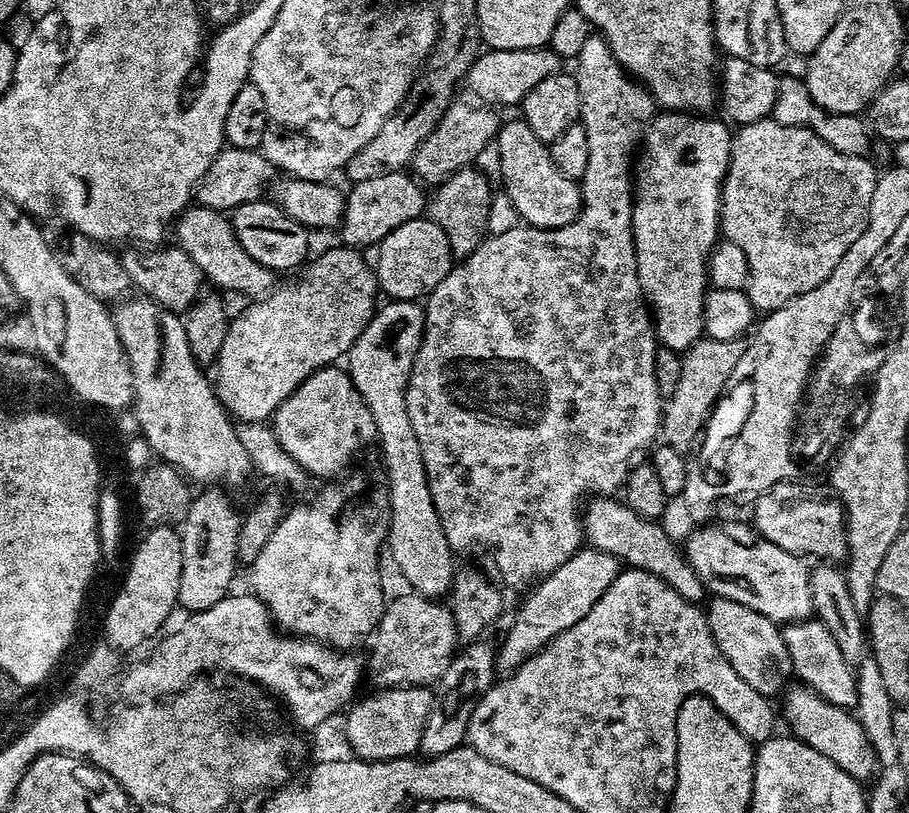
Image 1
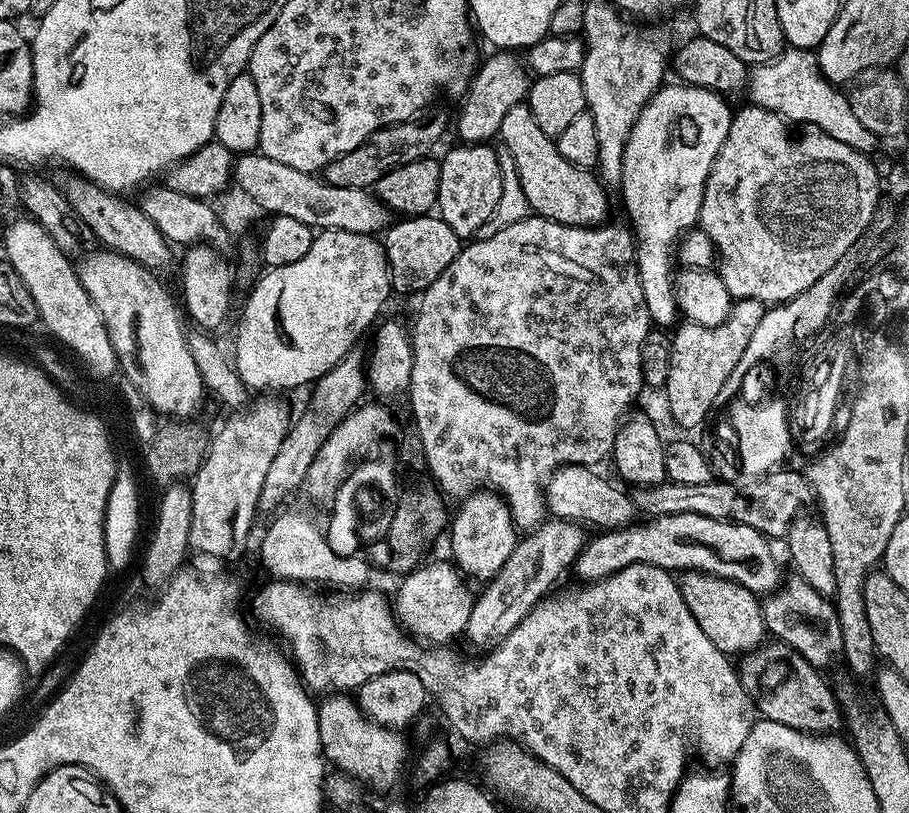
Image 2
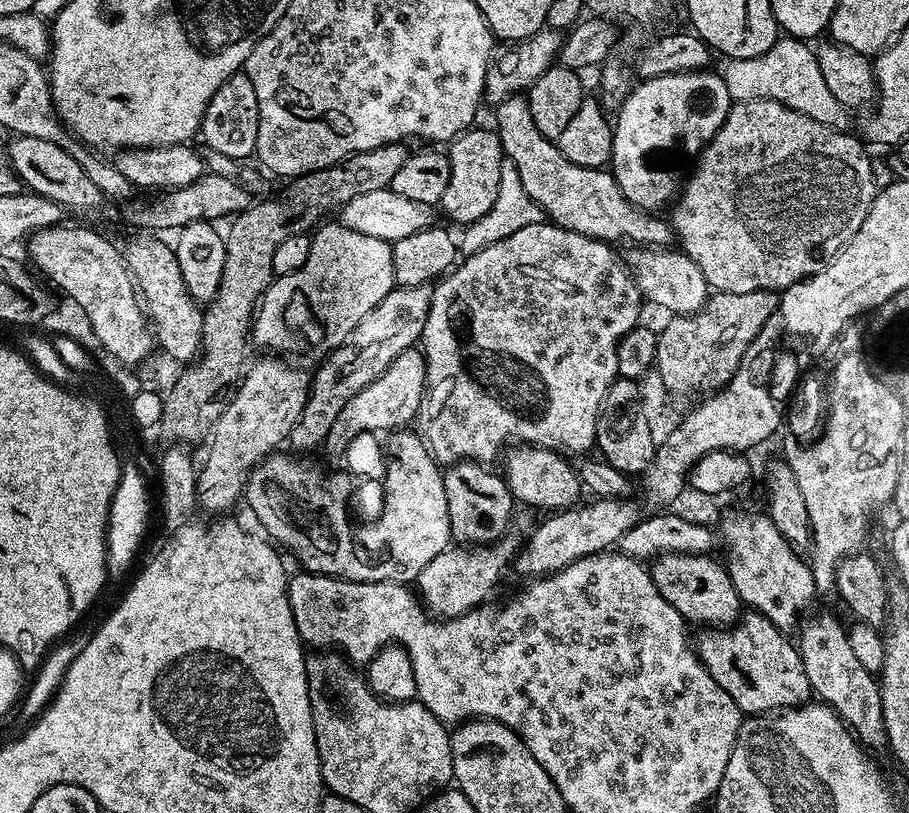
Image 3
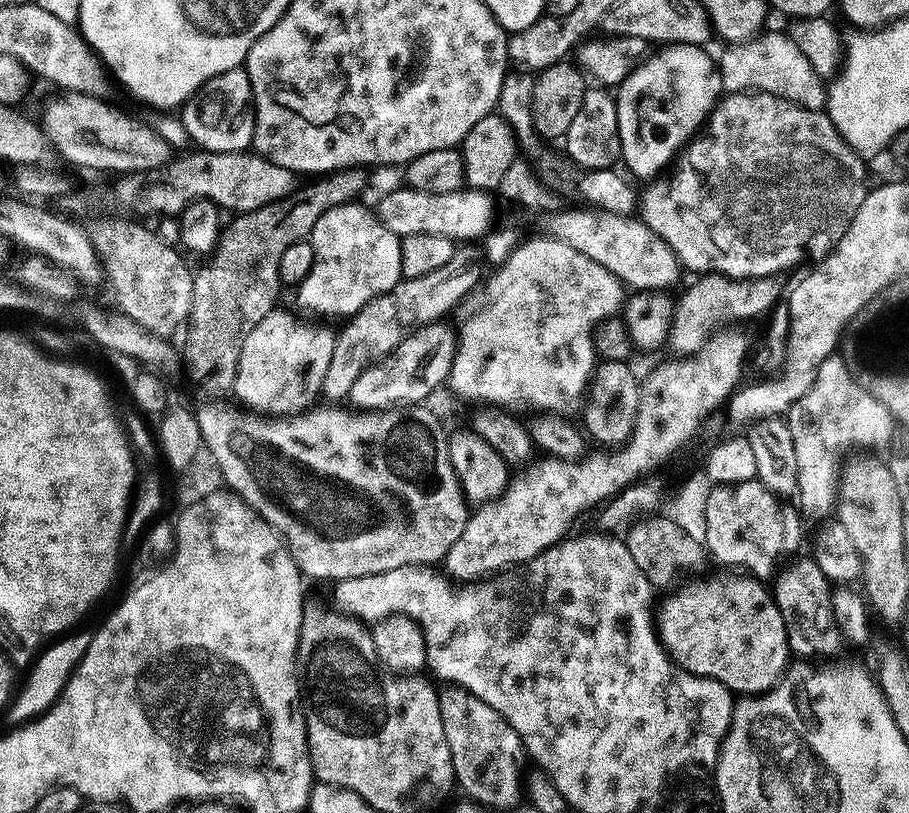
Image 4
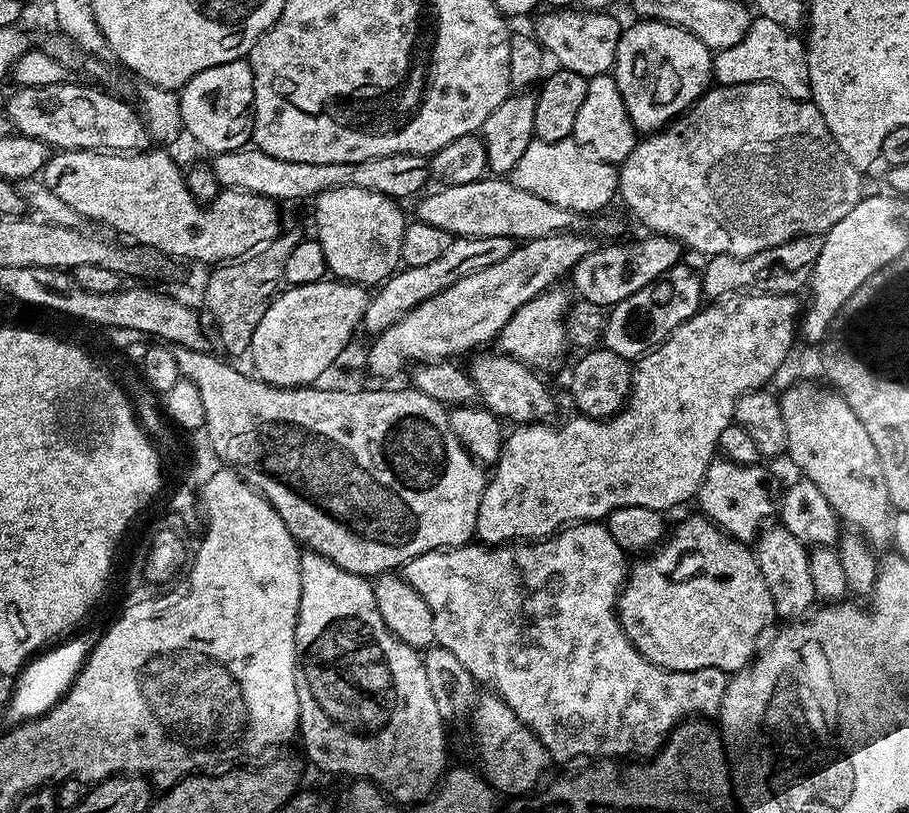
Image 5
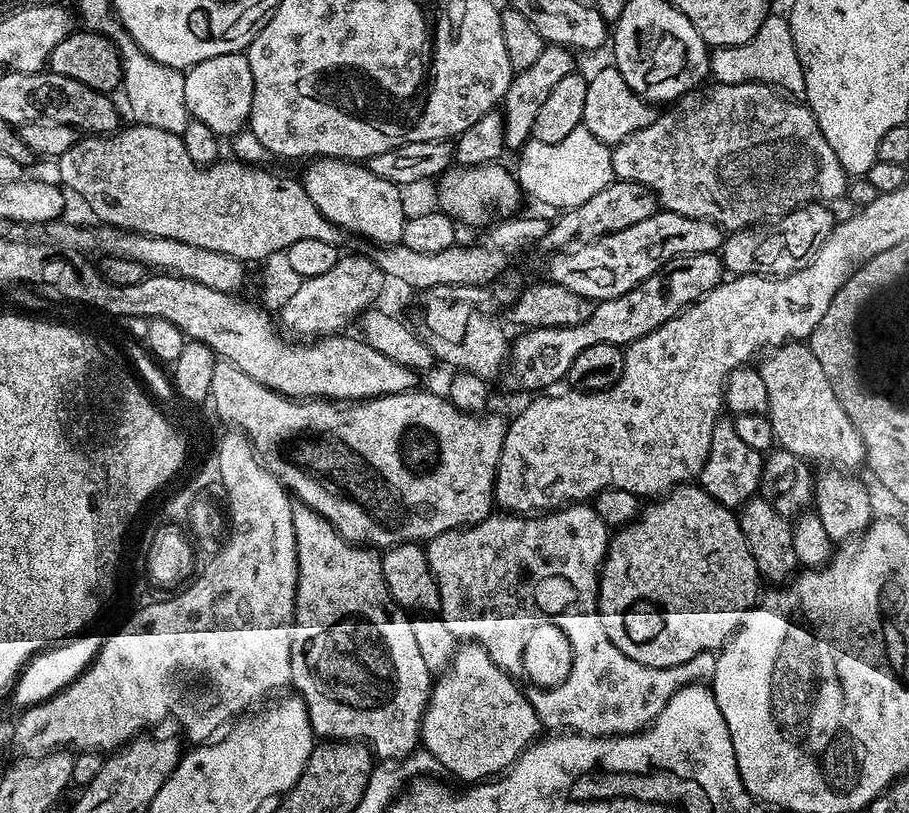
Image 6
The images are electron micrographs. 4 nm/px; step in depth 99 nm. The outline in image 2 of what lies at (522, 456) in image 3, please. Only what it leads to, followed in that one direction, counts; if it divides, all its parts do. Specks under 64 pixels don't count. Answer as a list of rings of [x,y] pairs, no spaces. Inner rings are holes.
[[[566,465],[560,467],[551,476],[548,477],[543,485],[544,503],[547,511],[553,517],[561,520],[575,520],[581,526],[589,526],[600,528],[596,530],[617,530],[625,526],[631,525],[637,519],[638,511],[632,504],[631,497],[626,491],[619,492],[616,488],[611,488],[606,481],[598,474],[599,471],[593,470],[591,467],[582,467],[580,465]]]

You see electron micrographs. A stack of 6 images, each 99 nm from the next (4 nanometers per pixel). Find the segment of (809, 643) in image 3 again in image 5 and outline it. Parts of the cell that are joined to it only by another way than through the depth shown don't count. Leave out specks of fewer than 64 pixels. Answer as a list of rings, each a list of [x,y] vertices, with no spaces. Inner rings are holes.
[[[776,522],[765,527],[756,537],[754,551],[758,566],[762,570],[762,578],[766,578],[770,598],[776,607],[776,616],[780,618],[782,616],[803,617],[818,600],[814,582],[810,579],[809,549],[806,544],[796,538],[794,534],[790,534],[790,531],[784,528],[780,522]]]

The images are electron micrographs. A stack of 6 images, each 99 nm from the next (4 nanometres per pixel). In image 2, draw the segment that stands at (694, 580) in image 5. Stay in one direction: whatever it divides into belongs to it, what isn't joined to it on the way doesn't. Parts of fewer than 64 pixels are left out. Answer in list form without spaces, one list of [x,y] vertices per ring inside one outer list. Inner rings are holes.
[[[779,642],[773,645],[773,648],[757,647],[749,651],[745,655],[749,656],[741,662],[740,668],[738,664],[738,675],[745,689],[750,690],[753,697],[764,696],[760,704],[758,700],[759,715],[763,719],[796,728],[800,732],[835,733],[835,728],[842,724],[842,708],[838,700],[832,697],[832,692],[823,678],[815,672],[817,669],[813,661]]]

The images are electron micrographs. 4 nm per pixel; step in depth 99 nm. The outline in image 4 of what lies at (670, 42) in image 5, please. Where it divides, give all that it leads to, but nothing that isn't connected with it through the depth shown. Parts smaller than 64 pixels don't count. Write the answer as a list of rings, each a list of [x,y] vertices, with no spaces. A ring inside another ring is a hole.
[[[699,44],[657,47],[615,89],[620,160],[640,182],[661,175],[675,161],[684,145],[703,129],[721,99],[722,85],[719,71],[714,70],[714,56],[704,51],[708,50]]]

